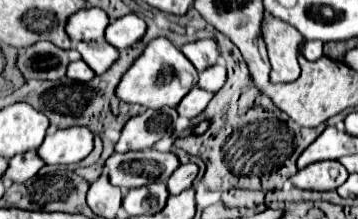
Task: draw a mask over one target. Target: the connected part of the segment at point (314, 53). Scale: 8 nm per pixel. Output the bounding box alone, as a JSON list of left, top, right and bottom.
[303,41,323,61]

